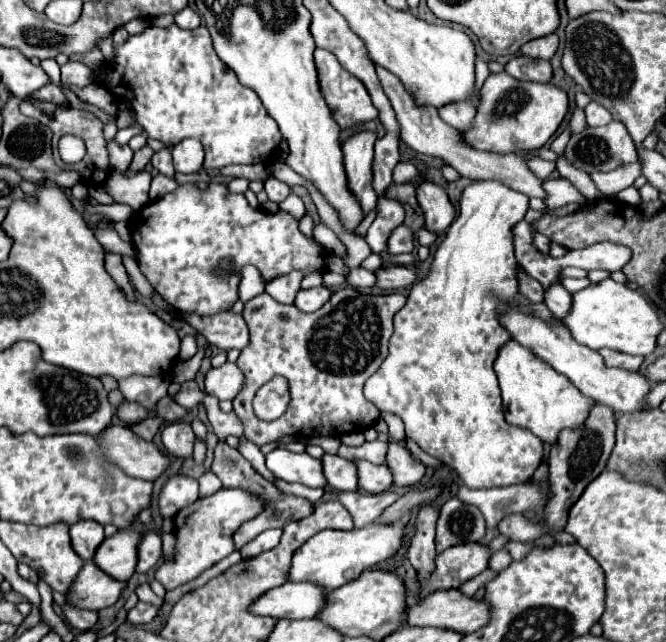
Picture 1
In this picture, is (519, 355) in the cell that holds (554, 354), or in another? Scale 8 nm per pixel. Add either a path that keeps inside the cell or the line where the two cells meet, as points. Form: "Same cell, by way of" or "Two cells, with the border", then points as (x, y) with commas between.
Two cells, with the border (512, 337), (516, 338), (523, 346), (530, 348), (533, 354), (546, 360), (547, 364), (550, 364), (557, 372), (566, 376), (570, 383), (577, 387)

